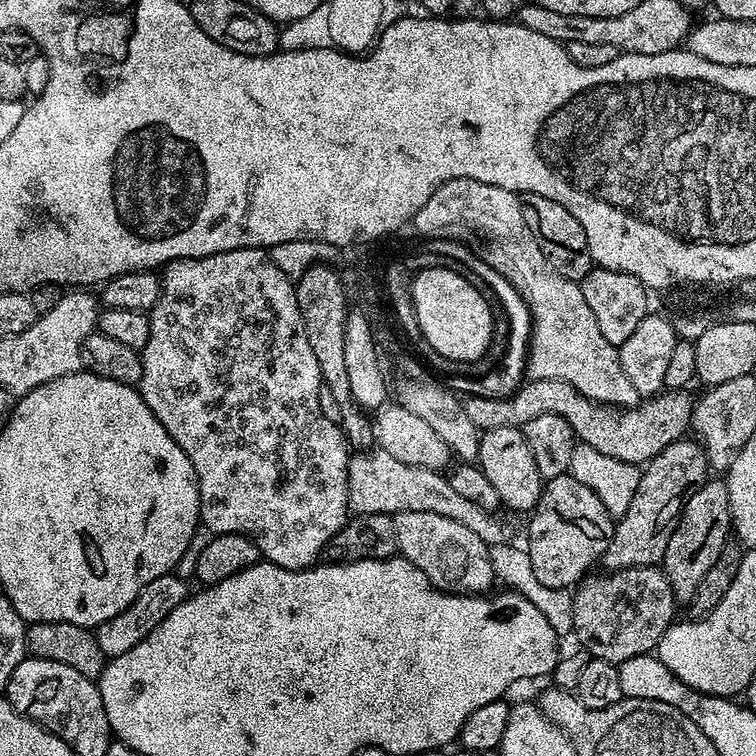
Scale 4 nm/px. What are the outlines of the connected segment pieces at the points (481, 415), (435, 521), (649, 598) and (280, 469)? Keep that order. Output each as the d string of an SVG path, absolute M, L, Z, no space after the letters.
M541 375L541 380L525 379L514 394L506 398L463 397L464 409L470 422L481 432L496 430L498 426L523 429L542 414L554 414L572 427L579 443L593 447L599 454L637 466L643 466L659 456L666 446L681 439L692 423L694 396L688 390L664 390L659 394L641 399L631 408L618 408L615 404L599 404L586 398L570 382Z
M398 512L394 516L394 534L398 534L398 552L403 559L422 570L432 585L441 592L484 594L494 584L490 566L490 545L467 526L429 512Z
M638 566L637 568L617 568L603 573L605 576L588 574L575 585L571 593L572 630L575 639L580 639L579 647L587 652L589 657L597 660L609 660L619 666L627 659L636 655L651 653L662 634L668 632L668 627L674 622L672 616L678 611L675 596L668 579L664 577L664 569L660 566Z
M239 248L238 250L226 250L222 254L203 256L202 258L172 260L168 264L163 265L162 275L160 276L160 297L156 305L152 307L148 321L150 322L150 342L146 342L146 346L140 352L142 378L138 385L138 391L146 402L146 406L150 406L154 418L158 418L158 422L162 422L166 434L170 434L170 438L174 438L174 442L178 442L178 446L182 446L182 454L186 454L194 466L194 474L196 475L198 490L200 491L200 519L202 524L209 527L210 530L216 534L222 532L237 532L243 536L251 536L253 542L258 546L261 557L269 564L276 564L280 568L289 568L290 570L313 567L313 565L321 559L321 557L319 558L320 551L322 551L324 547L329 547L329 545L332 544L334 534L338 530L342 530L345 520L349 519L350 516L350 509L348 506L348 462L350 459L350 445L339 423L327 419L325 415L322 414L322 409L319 405L319 392L322 387L322 381L320 379L320 371L318 370L318 358L314 358L314 346L310 346L310 338L306 338L306 326L302 318L302 310L299 308L299 300L296 297L296 284L294 283L293 277L282 274L282 270L278 270L278 266L274 266L271 255L263 248Z

